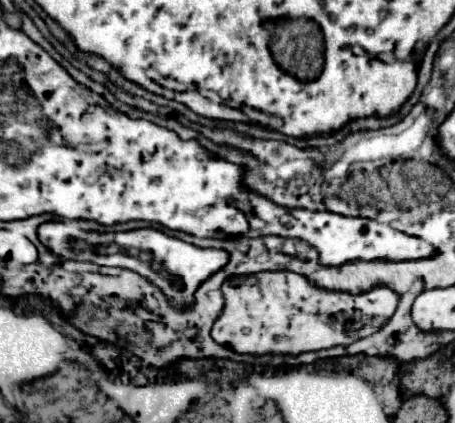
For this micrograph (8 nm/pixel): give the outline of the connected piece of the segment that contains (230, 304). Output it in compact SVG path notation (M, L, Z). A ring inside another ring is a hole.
M261 272L255 278L249 276L249 284L231 286L229 282L223 282L221 290L225 296L225 308L211 330L211 336L217 344L229 346L239 354L301 354L309 350L323 350L337 344L349 344L377 332L379 326L373 326L371 320L381 316L383 322L387 322L399 304L395 292L389 294L389 298L383 296L383 290L365 294L331 292L321 290L309 282L285 284L285 274L281 272L279 276L281 278L269 272ZM347 318L363 322L363 330L351 336L339 330L337 326L341 326L341 322Z

